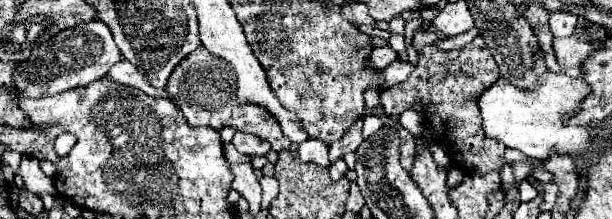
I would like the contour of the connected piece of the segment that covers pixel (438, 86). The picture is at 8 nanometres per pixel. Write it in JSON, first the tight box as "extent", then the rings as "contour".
{"extent":[382,37,506,173],"contour":[[[476,37],[472,43],[464,45],[462,49],[454,51],[440,51],[440,49],[424,49],[418,53],[418,67],[414,75],[394,85],[392,89],[382,91],[382,111],[386,117],[398,119],[402,111],[414,109],[416,99],[424,101],[424,123],[434,129],[434,141],[442,143],[450,161],[462,169],[464,173],[490,173],[500,171],[504,165],[504,151],[506,147],[498,141],[492,141],[480,129],[480,111],[476,109],[476,93],[486,89],[500,77],[498,65],[488,51],[482,37]]]}

